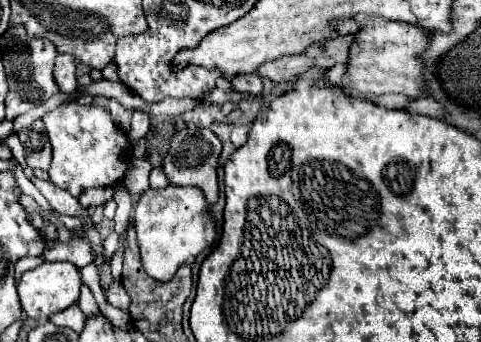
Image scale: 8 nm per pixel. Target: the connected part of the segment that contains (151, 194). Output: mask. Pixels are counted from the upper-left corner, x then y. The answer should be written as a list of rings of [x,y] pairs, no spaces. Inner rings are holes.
[[[173,187],[149,189],[139,197],[139,203],[133,211],[131,223],[137,233],[137,245],[141,253],[143,269],[149,277],[159,283],[173,279],[177,269],[185,263],[193,263],[195,257],[213,245],[215,241],[215,223],[207,215],[207,203],[197,189]]]

